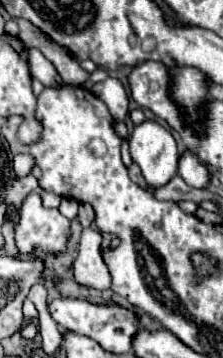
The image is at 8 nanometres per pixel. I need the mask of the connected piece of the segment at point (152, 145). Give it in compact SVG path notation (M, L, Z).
M147 120L135 126L129 138L129 152L133 162L141 168L147 186L153 190L165 186L177 174L177 144L157 122Z

